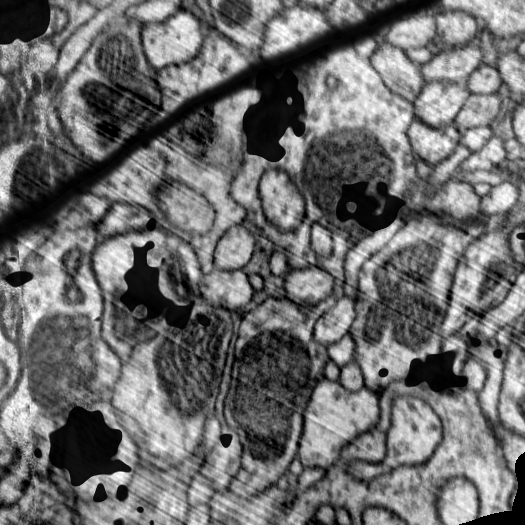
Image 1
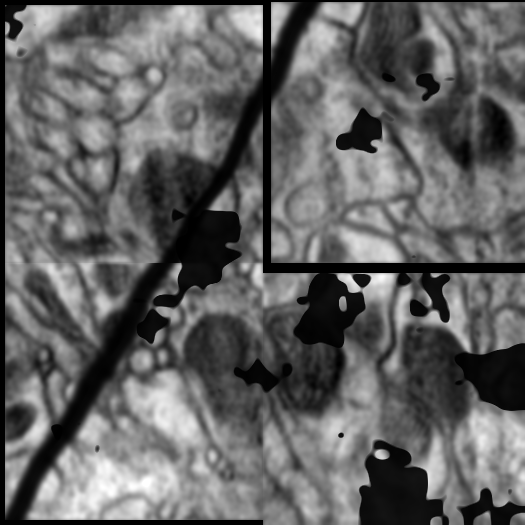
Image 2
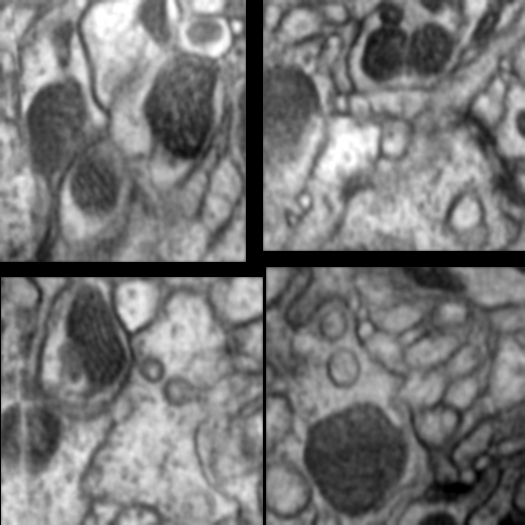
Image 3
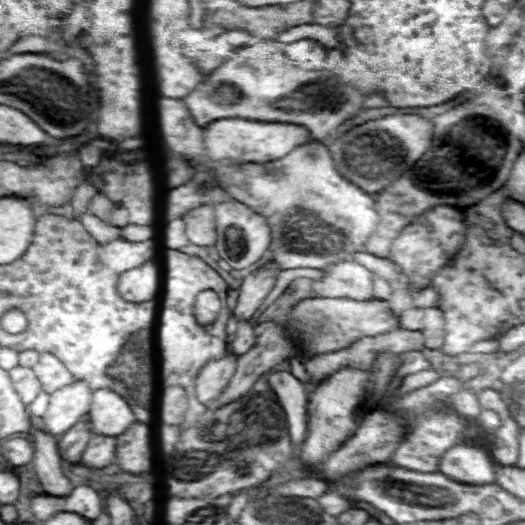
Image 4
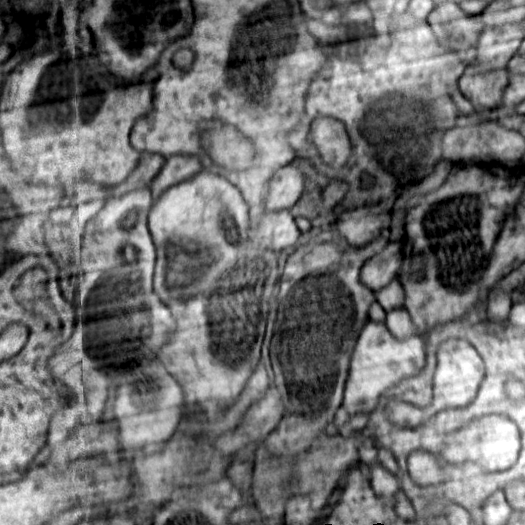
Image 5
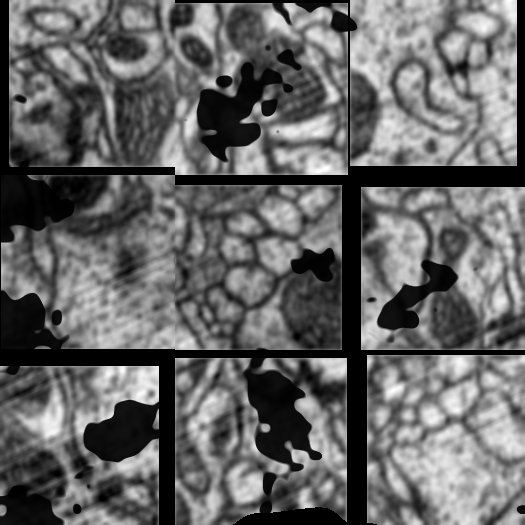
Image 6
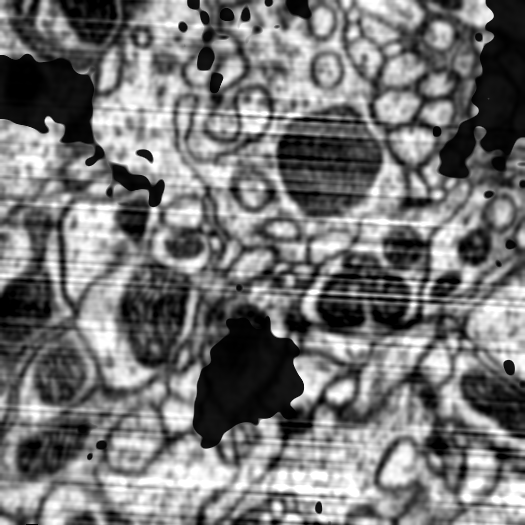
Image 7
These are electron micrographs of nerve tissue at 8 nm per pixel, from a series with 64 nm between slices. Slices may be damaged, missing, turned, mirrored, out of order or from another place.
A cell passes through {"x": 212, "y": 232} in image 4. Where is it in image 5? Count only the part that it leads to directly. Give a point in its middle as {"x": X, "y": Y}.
{"x": 285, "y": 190}

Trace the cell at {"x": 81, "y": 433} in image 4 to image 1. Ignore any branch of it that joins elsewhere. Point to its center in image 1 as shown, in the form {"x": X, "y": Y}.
{"x": 487, "y": 80}

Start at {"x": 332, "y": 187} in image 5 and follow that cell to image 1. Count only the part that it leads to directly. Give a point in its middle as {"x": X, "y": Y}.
{"x": 278, "y": 265}

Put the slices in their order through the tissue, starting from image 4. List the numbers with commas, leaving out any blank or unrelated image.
4, 6, 7, 3, 2, 1, 5

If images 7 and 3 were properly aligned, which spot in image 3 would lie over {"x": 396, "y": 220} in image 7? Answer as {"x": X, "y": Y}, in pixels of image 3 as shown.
{"x": 432, "y": 507}

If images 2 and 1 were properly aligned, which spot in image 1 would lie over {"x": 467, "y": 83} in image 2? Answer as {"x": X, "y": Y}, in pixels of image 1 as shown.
{"x": 55, "y": 126}

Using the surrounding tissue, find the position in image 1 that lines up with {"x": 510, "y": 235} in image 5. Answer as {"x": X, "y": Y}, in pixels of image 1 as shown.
{"x": 462, "y": 288}

